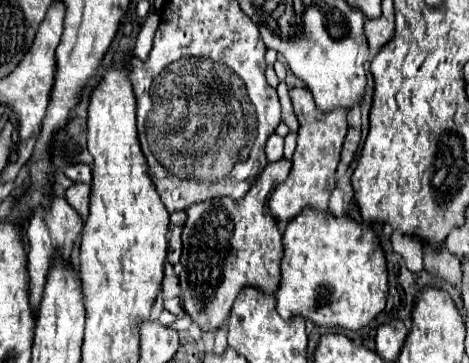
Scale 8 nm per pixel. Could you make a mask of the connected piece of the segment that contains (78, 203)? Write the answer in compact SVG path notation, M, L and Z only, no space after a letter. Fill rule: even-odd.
M72 184L66 190L68 204L80 214L82 220L86 220L86 216L88 216L88 198L90 198L90 186L88 184Z

